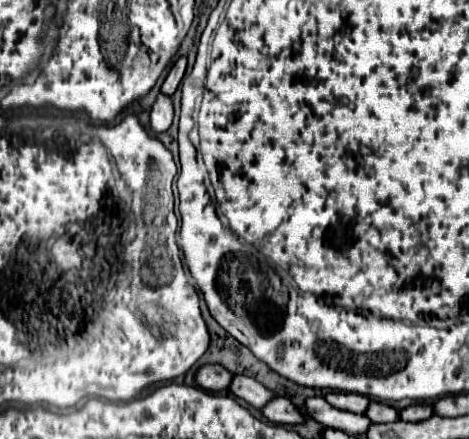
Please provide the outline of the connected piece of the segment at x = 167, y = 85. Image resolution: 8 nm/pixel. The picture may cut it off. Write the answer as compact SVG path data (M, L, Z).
M182 57L182 59L178 59L178 61L174 63L174 67L170 69L170 73L168 73L168 77L166 77L164 85L162 85L162 93L166 93L168 97L172 97L174 91L178 89L178 85L180 85L182 77L184 77L184 71L186 71L186 59Z

